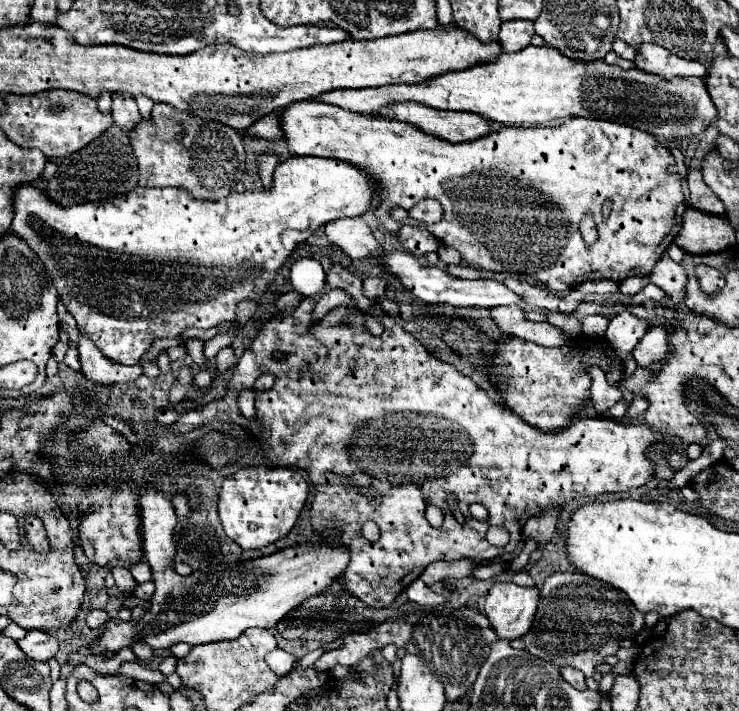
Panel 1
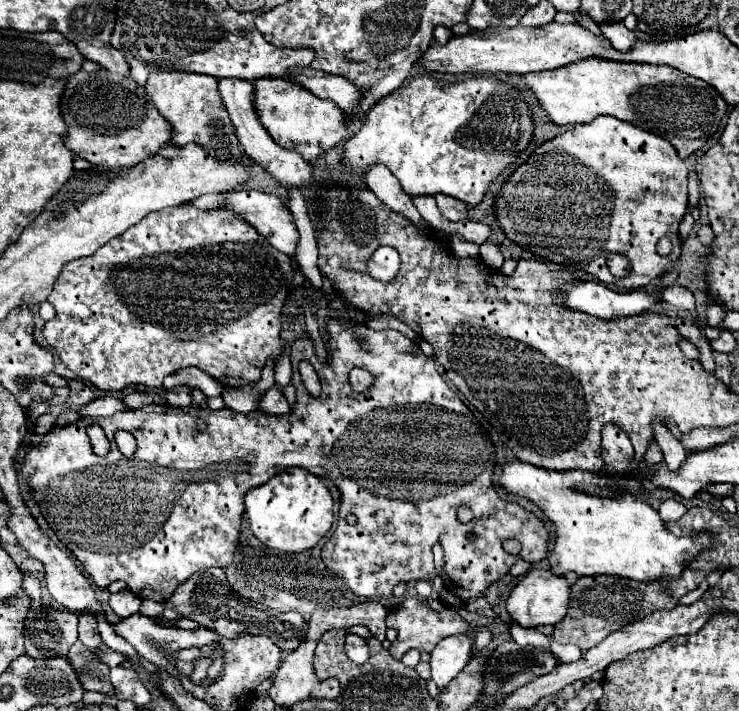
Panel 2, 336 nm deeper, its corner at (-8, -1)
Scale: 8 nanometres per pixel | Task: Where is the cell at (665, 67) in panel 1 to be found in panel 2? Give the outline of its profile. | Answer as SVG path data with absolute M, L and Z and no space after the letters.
M615 22L615 24L599 24L599 28L601 28L603 36L609 38L611 44L613 44L617 50L621 50L621 52L627 52L627 48L631 48L631 44L637 40L637 38L633 36L633 32L625 28L623 22Z

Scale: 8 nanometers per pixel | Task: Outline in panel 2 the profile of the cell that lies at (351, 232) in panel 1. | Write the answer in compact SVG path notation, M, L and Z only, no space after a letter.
M221 78L219 80L219 94L221 94L221 100L229 112L229 118L237 130L237 138L239 142L243 144L245 152L259 164L263 166L281 186L289 188L289 186L309 186L309 182L313 180L313 170L311 166L293 150L285 150L281 146L277 146L267 130L263 126L259 126L259 120L255 116L255 108L253 108L253 84L249 80L241 80L241 78Z

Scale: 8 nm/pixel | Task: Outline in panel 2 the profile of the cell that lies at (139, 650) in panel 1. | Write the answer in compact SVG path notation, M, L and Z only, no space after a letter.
M143 600L143 602L141 602L141 608L139 608L139 612L143 612L145 616L151 616L151 618L159 616L161 610L163 610L163 604L159 604L159 602L155 602L155 600Z

